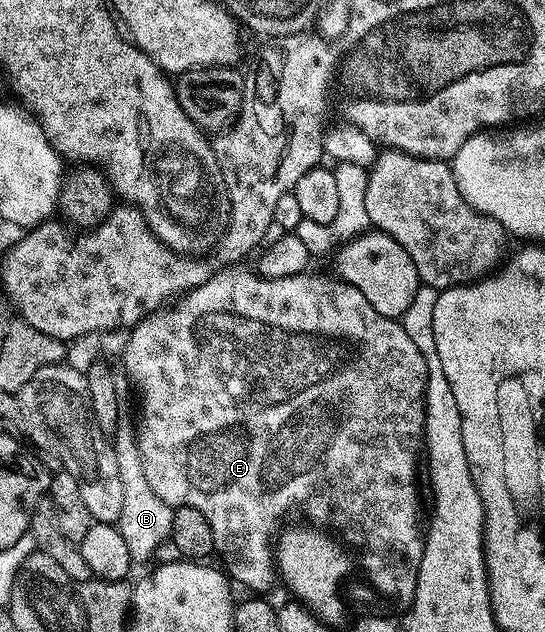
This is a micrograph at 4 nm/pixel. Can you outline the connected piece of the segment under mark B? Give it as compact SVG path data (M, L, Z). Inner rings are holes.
M128 415L120 418L115 424L112 442L124 493L122 513L116 526L122 539L125 540L126 547L129 548L133 564L151 562L161 544L171 538L173 506L162 502L162 499L151 490L150 483L146 480L145 468L142 466L138 429L133 418L131 420Z

